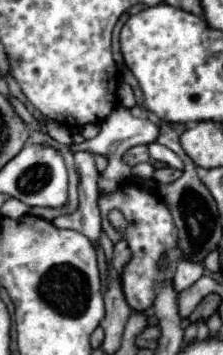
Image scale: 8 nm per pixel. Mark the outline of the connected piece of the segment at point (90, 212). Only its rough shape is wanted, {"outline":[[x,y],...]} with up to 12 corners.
{"outline":[[75,153],[79,209],[55,225],[83,233],[97,247],[99,171],[93,153]]}

